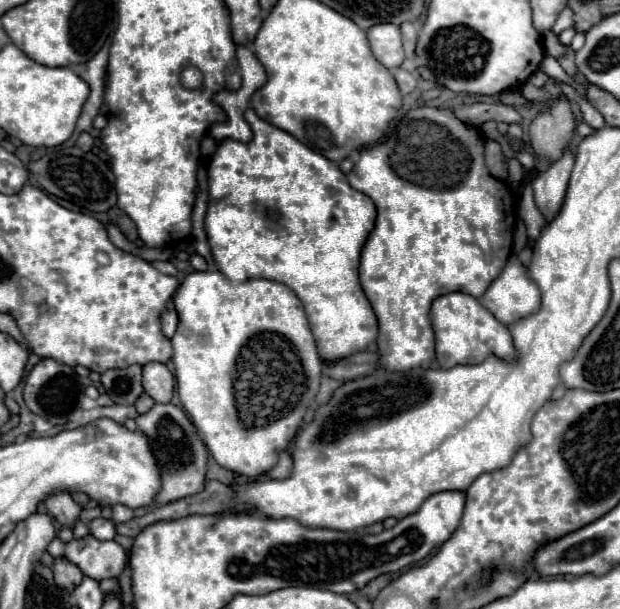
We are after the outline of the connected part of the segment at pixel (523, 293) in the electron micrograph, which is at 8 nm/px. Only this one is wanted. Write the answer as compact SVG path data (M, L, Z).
M511 255L505 269L489 285L481 303L495 315L503 325L511 325L525 315L533 315L541 307L541 291L529 279L527 267L517 255Z

